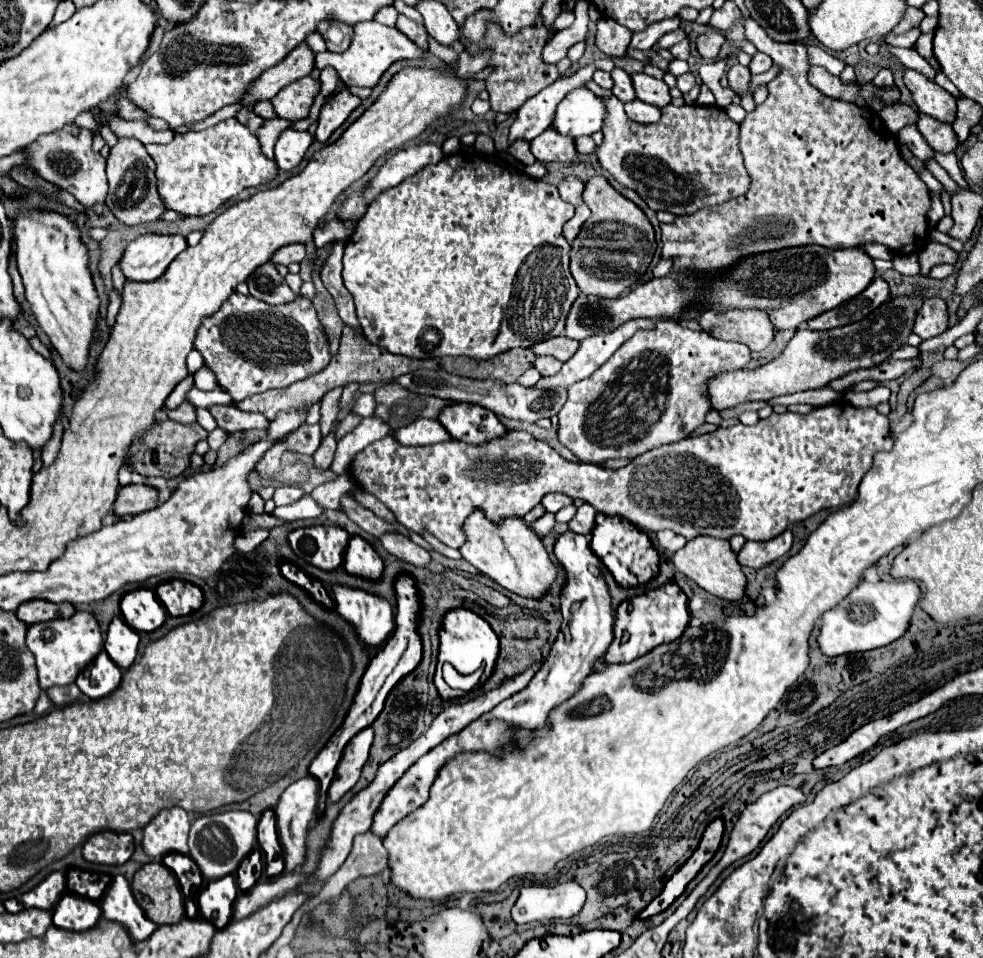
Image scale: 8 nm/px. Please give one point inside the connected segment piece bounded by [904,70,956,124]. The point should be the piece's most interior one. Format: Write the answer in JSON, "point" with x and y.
{"point":[931,99]}

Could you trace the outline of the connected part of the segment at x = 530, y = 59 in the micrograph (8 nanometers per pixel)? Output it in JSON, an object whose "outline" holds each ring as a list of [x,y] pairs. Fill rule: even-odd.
{"outline":[[[564,12],[560,14],[552,26],[548,28],[542,20],[542,16],[538,16],[536,24],[532,24],[530,28],[522,28],[522,32],[518,32],[518,36],[506,36],[506,32],[502,32],[502,28],[498,28],[498,24],[488,22],[486,34],[488,38],[482,40],[482,44],[464,44],[466,48],[470,48],[470,52],[478,52],[478,48],[490,48],[492,56],[490,56],[490,66],[492,72],[488,74],[486,82],[486,90],[490,94],[490,104],[494,112],[504,112],[504,114],[512,114],[516,112],[526,98],[536,96],[542,88],[546,88],[546,84],[552,84],[560,74],[556,74],[556,66],[554,64],[546,64],[542,60],[542,48],[546,46],[546,42],[560,30],[568,28],[574,22],[574,14],[572,12]]]}

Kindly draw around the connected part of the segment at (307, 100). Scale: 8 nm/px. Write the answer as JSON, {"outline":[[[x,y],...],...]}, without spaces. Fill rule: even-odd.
{"outline":[[[304,76],[302,80],[296,80],[294,84],[282,88],[270,102],[280,118],[296,122],[308,118],[318,92],[320,92],[320,82],[312,76]]]}

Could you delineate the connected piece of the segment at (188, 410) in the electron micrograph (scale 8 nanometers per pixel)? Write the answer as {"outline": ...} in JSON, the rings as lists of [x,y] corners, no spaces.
{"outline":[[[182,402],[176,410],[168,410],[166,406],[162,406],[162,412],[164,412],[170,420],[176,420],[176,422],[180,422],[180,424],[192,424],[192,422],[196,422],[194,406],[188,404],[188,402]]]}

